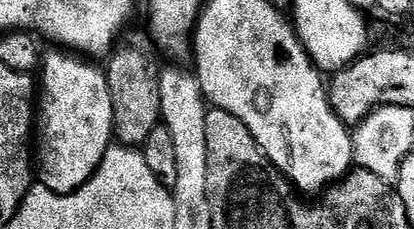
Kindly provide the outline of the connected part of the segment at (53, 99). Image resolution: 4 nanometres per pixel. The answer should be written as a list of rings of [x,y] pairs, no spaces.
[[[68,52],[56,53],[60,54],[43,55],[40,78],[38,74],[38,166],[44,169],[41,174],[39,171],[38,182],[55,194],[72,194],[79,186],[86,184],[90,176],[94,176],[109,146],[113,145],[114,112],[105,71],[83,57]]]

